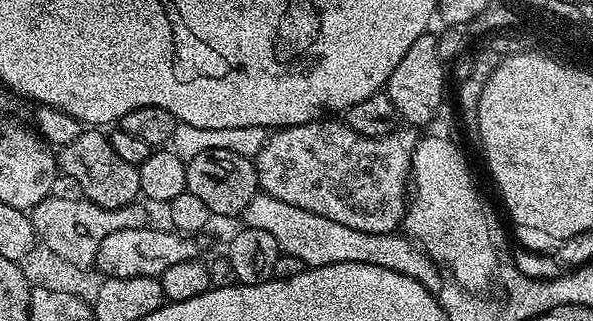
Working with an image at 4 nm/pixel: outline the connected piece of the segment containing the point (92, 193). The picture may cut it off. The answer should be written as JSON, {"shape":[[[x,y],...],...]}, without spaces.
{"shape":[[[84,130],[73,142],[62,145],[57,152],[62,175],[67,175],[82,195],[102,208],[126,208],[141,196],[141,174],[136,165],[123,161],[113,150],[110,135],[103,130]]]}

